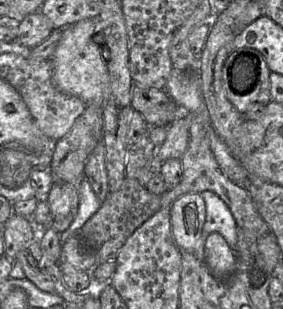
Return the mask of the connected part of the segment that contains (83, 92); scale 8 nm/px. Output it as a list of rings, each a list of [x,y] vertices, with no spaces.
[[[83,19],[63,28],[61,40],[51,59],[53,83],[58,90],[81,99],[87,105],[102,106],[109,83],[102,47],[94,41],[96,19]]]

